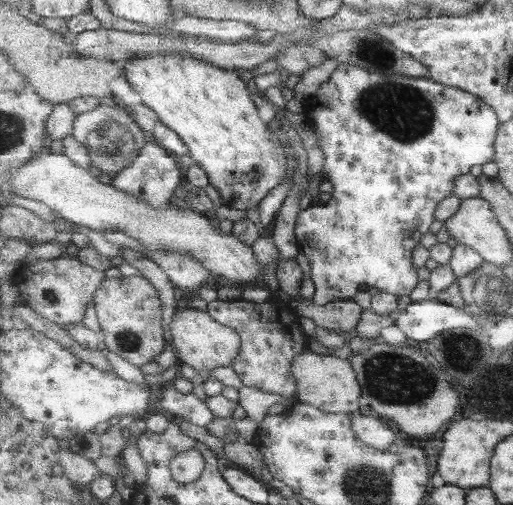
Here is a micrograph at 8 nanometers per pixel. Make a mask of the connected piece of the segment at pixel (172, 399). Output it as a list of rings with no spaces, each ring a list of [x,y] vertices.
[[[172,383],[163,386],[160,405],[163,406],[164,412],[176,420],[188,419],[201,426],[210,425],[217,417],[210,406],[196,393],[181,393]]]

